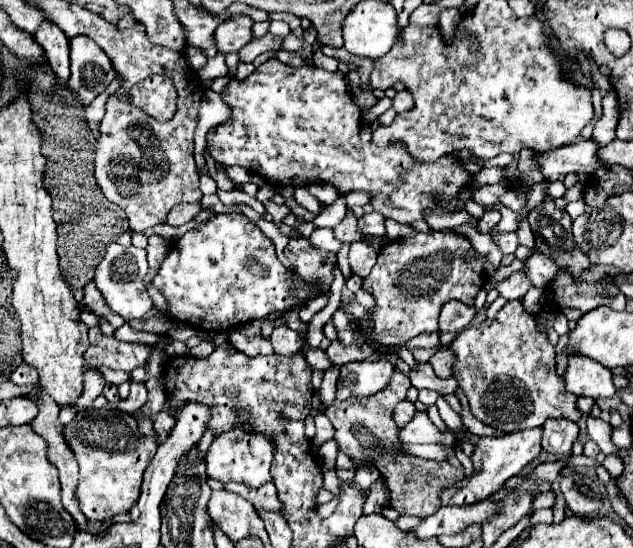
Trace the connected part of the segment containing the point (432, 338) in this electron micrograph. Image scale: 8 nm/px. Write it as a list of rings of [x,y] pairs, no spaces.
[[[433,331],[433,333],[421,333],[417,337],[413,337],[409,343],[409,347],[435,347],[439,345],[439,333]]]

